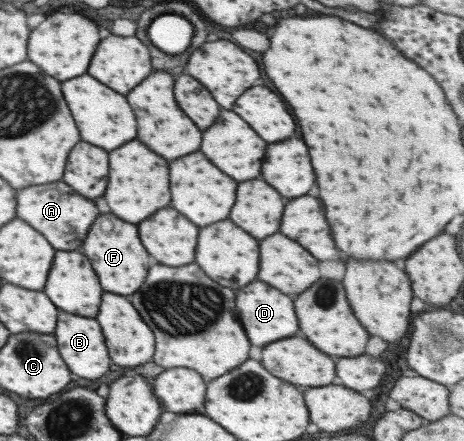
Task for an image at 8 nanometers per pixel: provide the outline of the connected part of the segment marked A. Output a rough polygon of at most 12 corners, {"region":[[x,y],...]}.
{"region":[[61,181],[16,190],[17,217],[73,251],[97,207]]}

